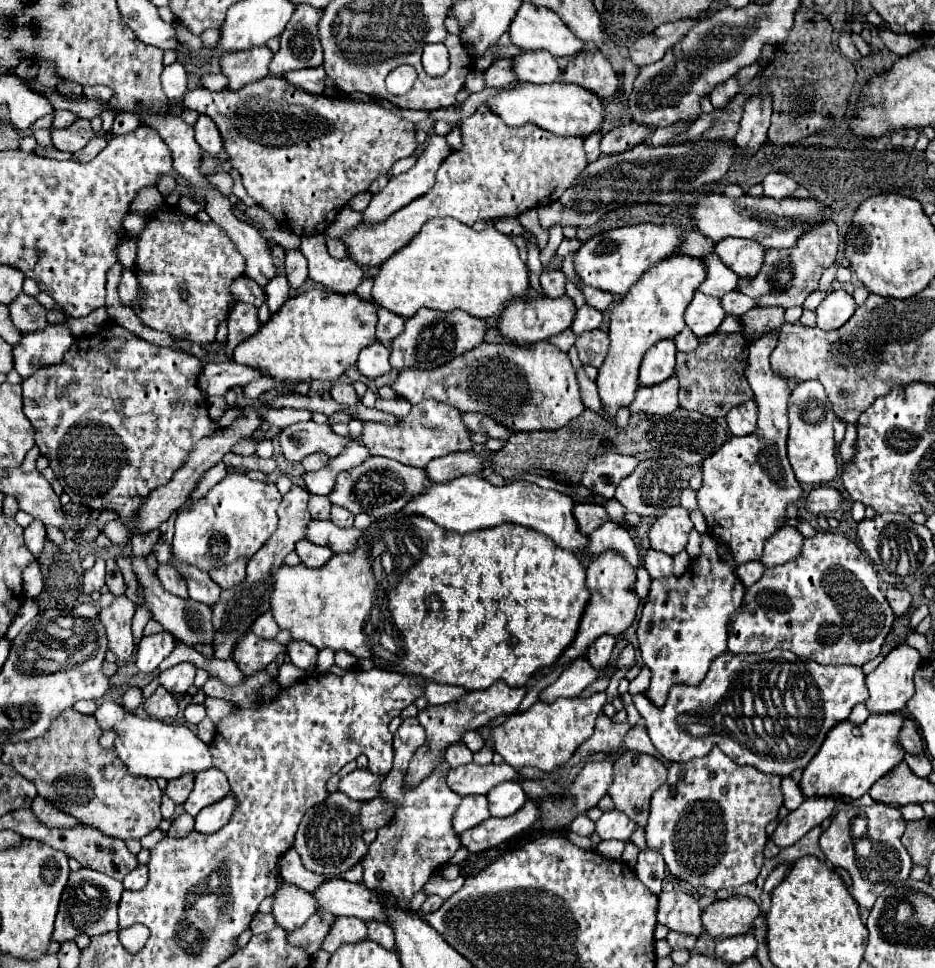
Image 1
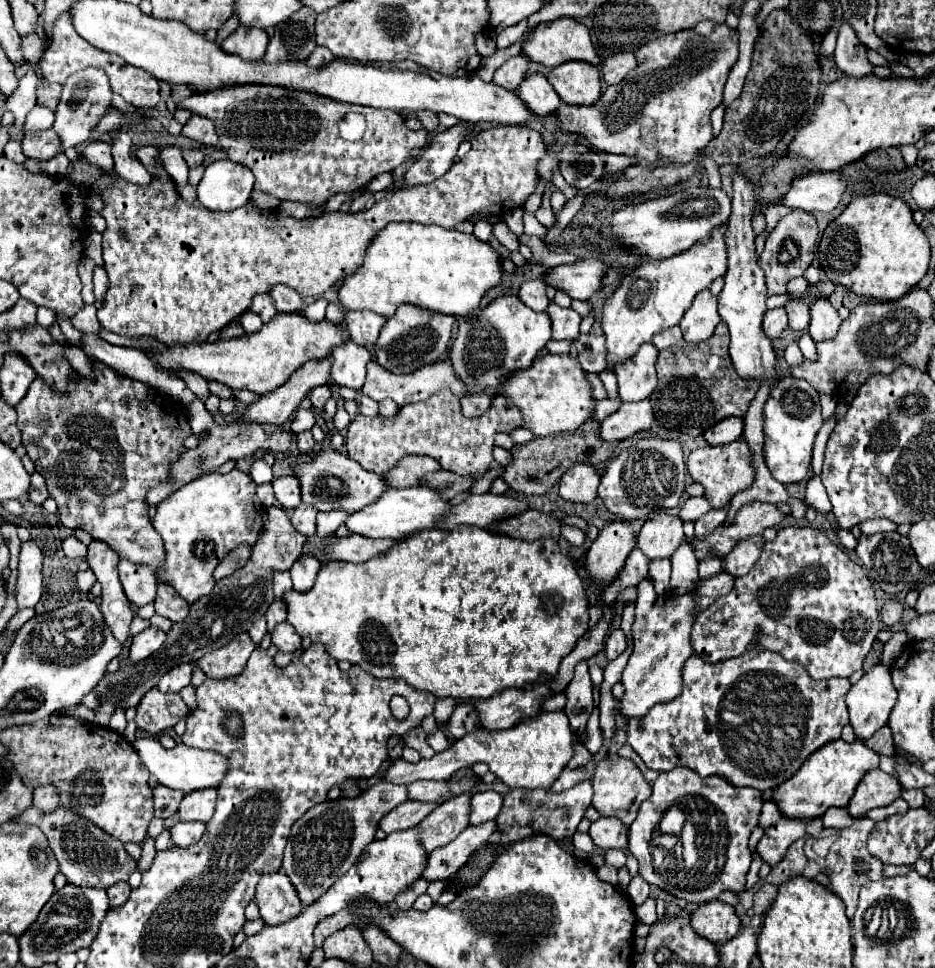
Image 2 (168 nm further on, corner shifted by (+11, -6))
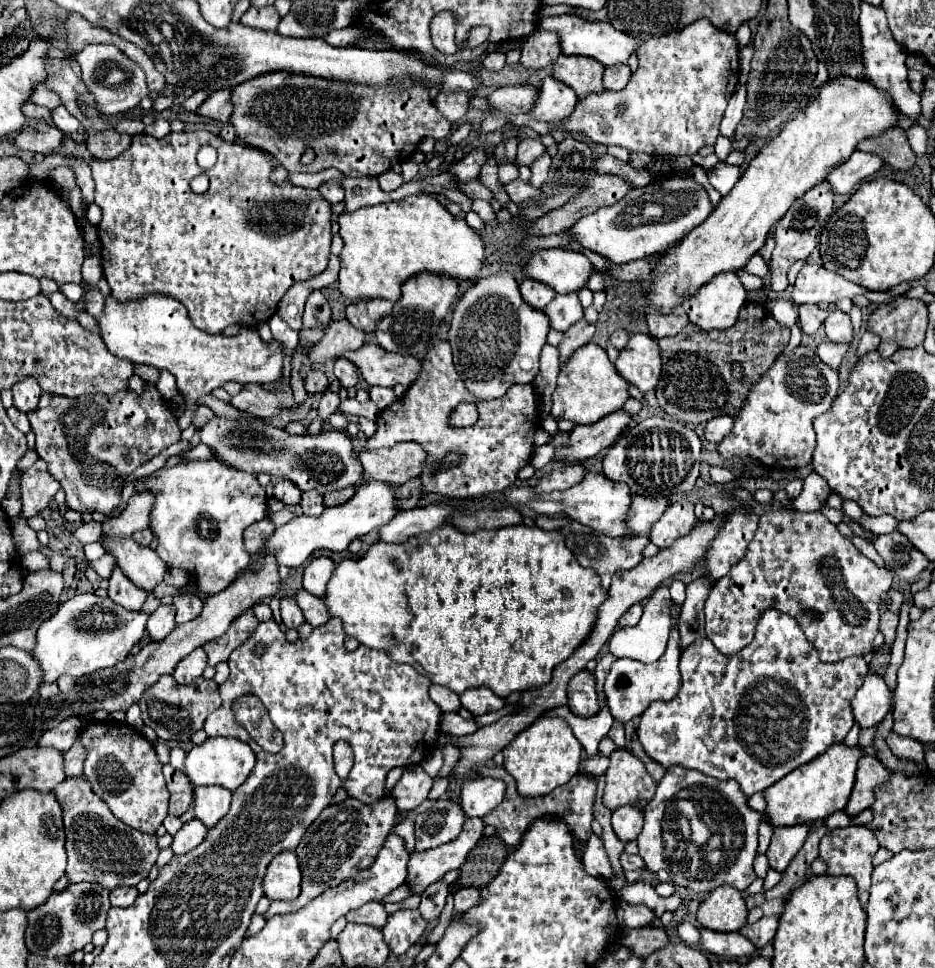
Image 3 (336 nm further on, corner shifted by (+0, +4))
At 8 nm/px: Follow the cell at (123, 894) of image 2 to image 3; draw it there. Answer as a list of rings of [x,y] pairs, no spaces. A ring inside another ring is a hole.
[[[116,887],[112,893],[110,893],[110,903],[114,907],[130,907],[138,897],[138,891],[136,887]]]

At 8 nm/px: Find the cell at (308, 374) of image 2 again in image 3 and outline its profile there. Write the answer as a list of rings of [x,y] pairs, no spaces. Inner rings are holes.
[[[332,321],[326,335],[322,337],[320,343],[316,343],[310,349],[310,363],[312,365],[324,365],[328,361],[338,359],[340,355],[358,349],[364,345],[364,333],[352,329],[352,325],[344,321]]]

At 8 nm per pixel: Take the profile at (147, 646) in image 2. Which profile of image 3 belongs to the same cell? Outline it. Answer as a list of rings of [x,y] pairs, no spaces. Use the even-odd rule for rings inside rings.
[[[160,605],[148,619],[146,631],[152,641],[162,641],[172,629],[176,627],[174,621],[174,605]]]

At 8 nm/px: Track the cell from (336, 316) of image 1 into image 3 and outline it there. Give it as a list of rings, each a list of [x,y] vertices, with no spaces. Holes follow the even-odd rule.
[[[108,297],[106,311],[98,323],[100,335],[112,355],[166,369],[176,377],[178,391],[184,397],[184,413],[178,419],[182,429],[192,423],[198,399],[222,387],[224,381],[266,385],[278,381],[284,367],[284,345],[276,339],[264,343],[258,331],[250,327],[242,327],[232,337],[224,333],[206,333],[192,323],[184,305],[170,297],[144,297],[144,301],[136,301],[136,305],[116,305],[116,301]]]

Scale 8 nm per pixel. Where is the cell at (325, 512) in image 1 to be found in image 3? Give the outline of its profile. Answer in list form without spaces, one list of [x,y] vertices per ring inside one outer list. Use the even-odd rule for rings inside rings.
[[[308,491],[302,495],[302,501],[300,501],[300,507],[304,511],[304,515],[310,515],[310,517],[320,517],[322,511],[324,511],[324,499],[320,497],[320,493],[316,491]]]

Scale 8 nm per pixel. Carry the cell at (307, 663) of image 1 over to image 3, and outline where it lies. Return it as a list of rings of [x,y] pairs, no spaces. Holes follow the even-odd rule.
[[[282,597],[280,607],[282,607],[282,623],[286,625],[286,629],[298,629],[304,623],[304,615],[292,597]]]

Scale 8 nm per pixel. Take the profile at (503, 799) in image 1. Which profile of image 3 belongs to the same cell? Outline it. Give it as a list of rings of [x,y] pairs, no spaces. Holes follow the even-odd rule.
[[[474,777],[462,785],[460,803],[468,817],[484,817],[504,801],[506,785],[494,777]]]

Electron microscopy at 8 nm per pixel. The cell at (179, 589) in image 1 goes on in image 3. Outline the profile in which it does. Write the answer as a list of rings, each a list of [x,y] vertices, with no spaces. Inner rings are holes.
[[[182,591],[174,595],[174,607],[176,607],[176,623],[192,621],[192,617],[200,615],[202,599],[198,595],[192,595],[192,591]]]

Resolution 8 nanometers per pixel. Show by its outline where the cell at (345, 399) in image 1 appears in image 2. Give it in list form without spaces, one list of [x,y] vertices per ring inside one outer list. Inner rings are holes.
[[[321,385],[321,387],[313,387],[313,393],[309,393],[307,399],[311,401],[313,407],[323,407],[329,395],[331,395],[331,389],[327,385]]]

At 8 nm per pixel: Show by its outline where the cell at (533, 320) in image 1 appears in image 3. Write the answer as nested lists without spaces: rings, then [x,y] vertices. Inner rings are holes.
[[[510,273],[480,277],[458,301],[448,331],[456,369],[466,389],[476,399],[496,399],[510,385],[530,383],[538,373],[538,357],[548,331],[548,315],[522,299],[518,281]],[[520,373],[526,373],[526,377]]]

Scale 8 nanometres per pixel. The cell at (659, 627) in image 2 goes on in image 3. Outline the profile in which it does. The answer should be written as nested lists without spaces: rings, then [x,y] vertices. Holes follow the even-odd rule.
[[[672,601],[670,603],[670,623],[672,623],[670,625],[670,639],[668,639],[664,655],[658,661],[646,665],[642,661],[618,659],[612,663],[612,669],[610,669],[606,683],[604,683],[604,691],[606,691],[608,707],[610,707],[610,713],[614,715],[614,719],[626,723],[632,717],[642,715],[652,701],[670,701],[680,691],[682,677],[680,677],[678,661],[682,655],[682,645],[680,645],[680,633],[678,633],[678,619],[680,619],[680,605],[676,605]]]

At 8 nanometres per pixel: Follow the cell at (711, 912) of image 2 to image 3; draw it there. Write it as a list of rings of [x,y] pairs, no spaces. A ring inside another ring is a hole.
[[[722,885],[714,889],[698,907],[698,923],[712,931],[740,931],[746,925],[748,907],[738,889]]]

